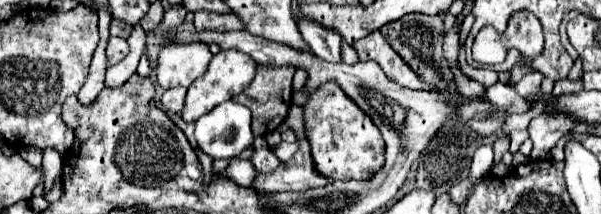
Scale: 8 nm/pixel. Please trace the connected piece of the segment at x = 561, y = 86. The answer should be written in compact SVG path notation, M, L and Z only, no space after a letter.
M579 79L579 82L571 82L571 80L559 80L553 88L553 96L559 98L563 94L573 94L573 92L579 92L583 89L583 80Z

